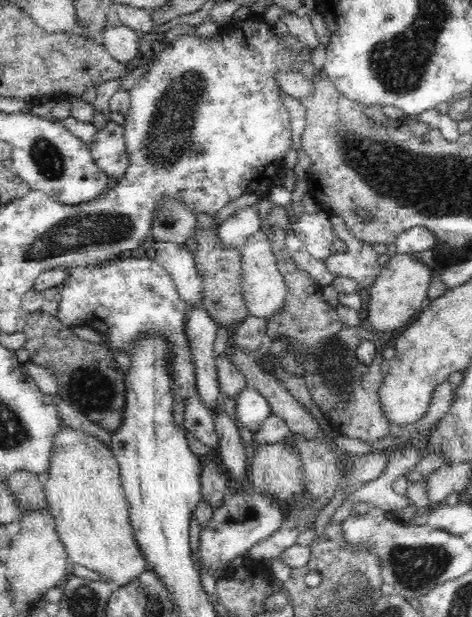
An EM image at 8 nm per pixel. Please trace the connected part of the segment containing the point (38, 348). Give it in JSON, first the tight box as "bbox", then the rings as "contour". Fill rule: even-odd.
{"bbox":[22,310,124,432],"contour":[[[41,310],[27,315],[22,331],[27,337],[24,348],[28,350],[30,360],[47,368],[57,380],[57,396],[107,432],[114,431],[122,421],[124,382],[123,371],[113,359],[111,349],[105,343],[93,343],[77,337],[71,327],[63,325],[56,315]]]}

